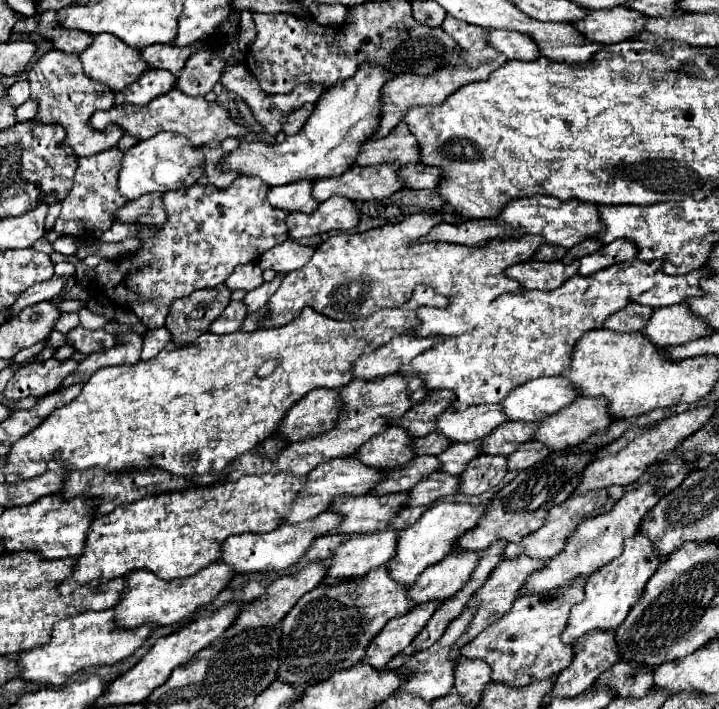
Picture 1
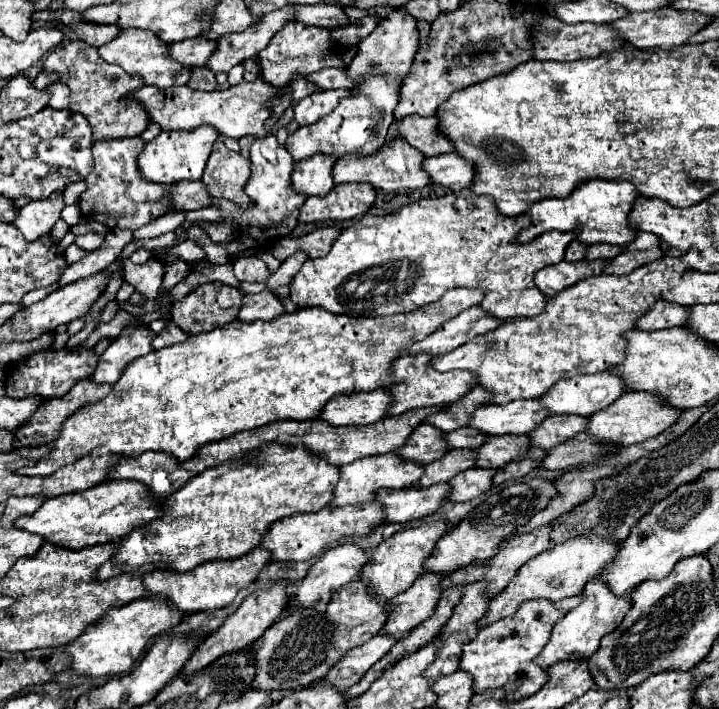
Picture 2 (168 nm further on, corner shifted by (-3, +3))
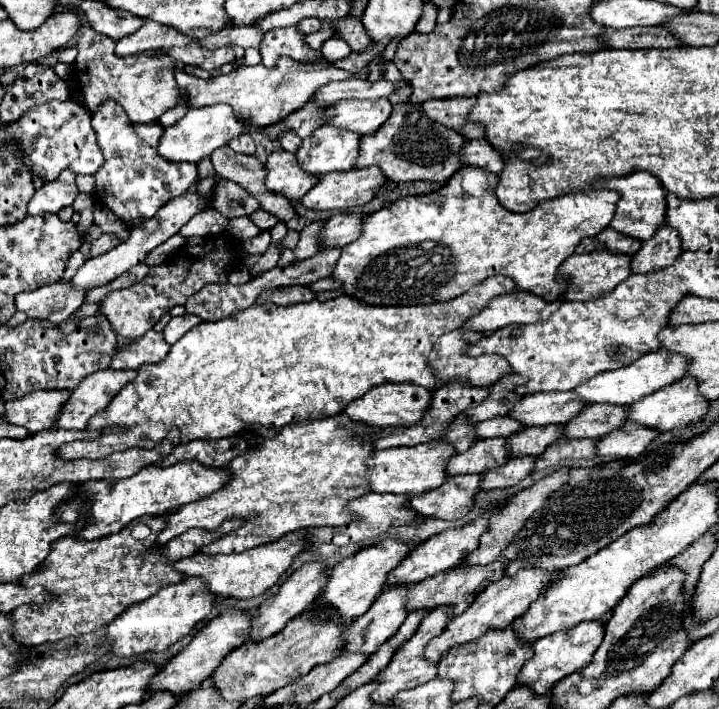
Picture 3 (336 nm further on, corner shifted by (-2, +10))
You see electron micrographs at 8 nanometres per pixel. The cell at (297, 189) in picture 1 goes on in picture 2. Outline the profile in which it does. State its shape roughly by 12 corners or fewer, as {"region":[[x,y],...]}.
{"region":[[331,156],[295,164],[291,188],[327,196],[333,188]]}

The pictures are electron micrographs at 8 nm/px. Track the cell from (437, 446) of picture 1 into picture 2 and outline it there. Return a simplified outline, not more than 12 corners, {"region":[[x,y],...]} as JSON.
{"region":[[459,428],[445,434],[451,448],[477,448],[487,436],[475,428]]}

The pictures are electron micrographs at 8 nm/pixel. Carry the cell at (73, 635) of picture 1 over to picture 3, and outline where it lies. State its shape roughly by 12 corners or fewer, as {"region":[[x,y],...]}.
{"region":[[198,577],[108,625],[120,657],[162,653],[216,605]]}

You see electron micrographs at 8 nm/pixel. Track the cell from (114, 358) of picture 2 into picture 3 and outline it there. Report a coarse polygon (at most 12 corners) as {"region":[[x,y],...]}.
{"region":[[152,329],[120,347],[110,367],[138,369],[162,361],[170,351],[164,335]]}

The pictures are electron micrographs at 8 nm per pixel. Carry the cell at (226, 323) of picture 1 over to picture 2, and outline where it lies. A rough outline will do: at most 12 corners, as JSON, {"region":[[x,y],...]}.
{"region":[[273,292],[245,294],[239,322],[273,320],[285,312]]}

